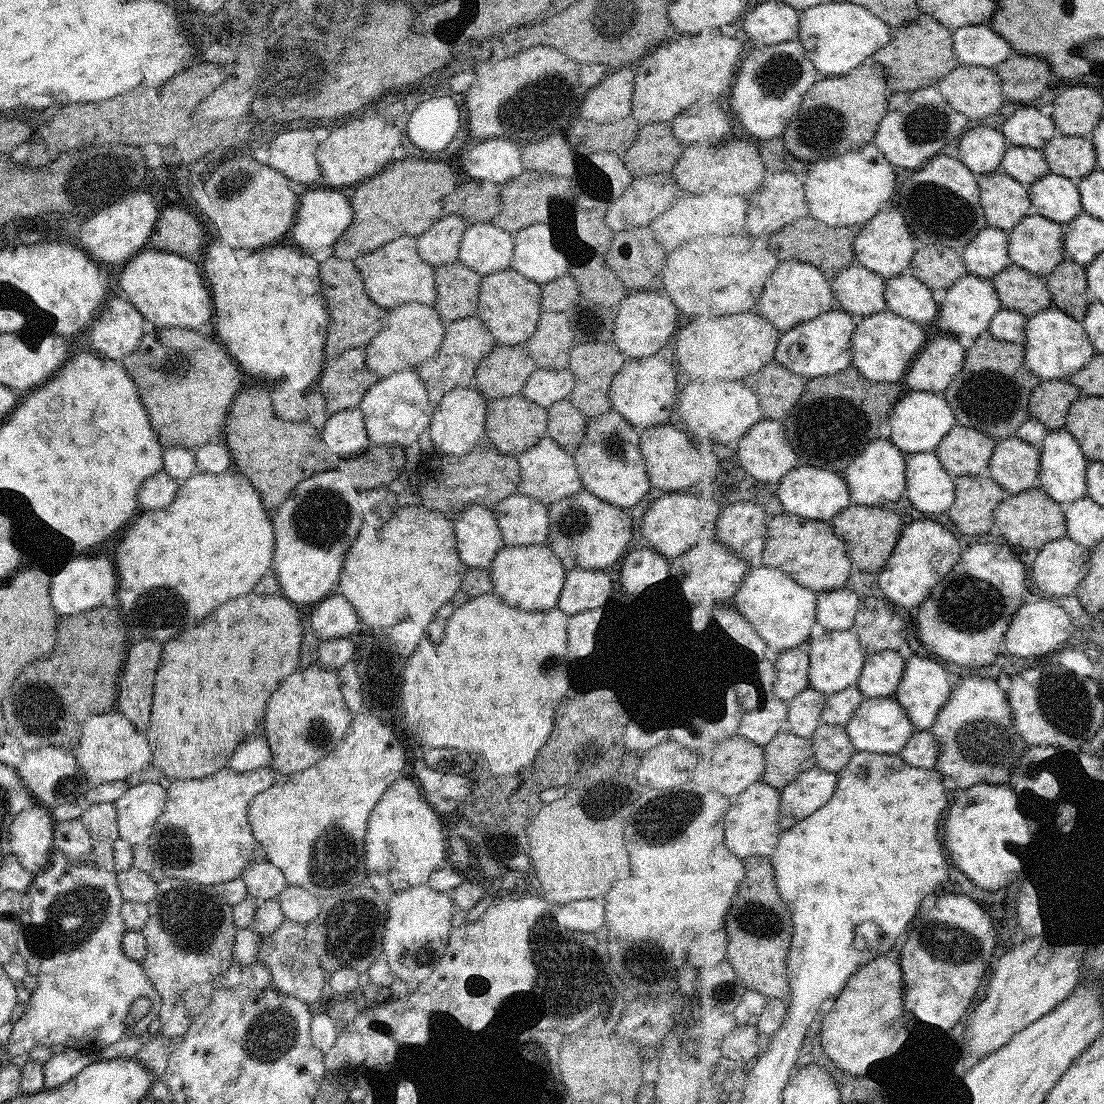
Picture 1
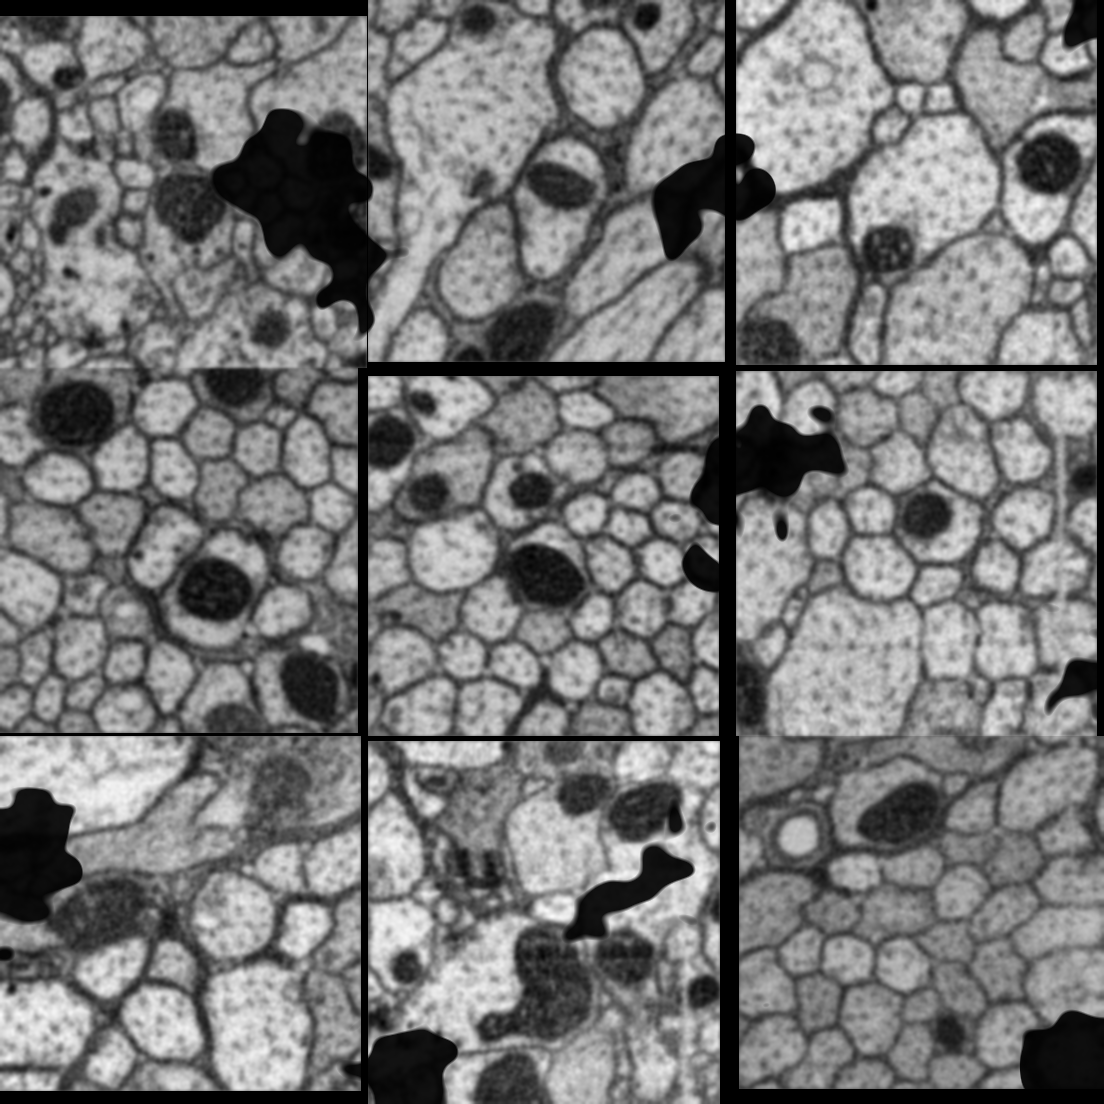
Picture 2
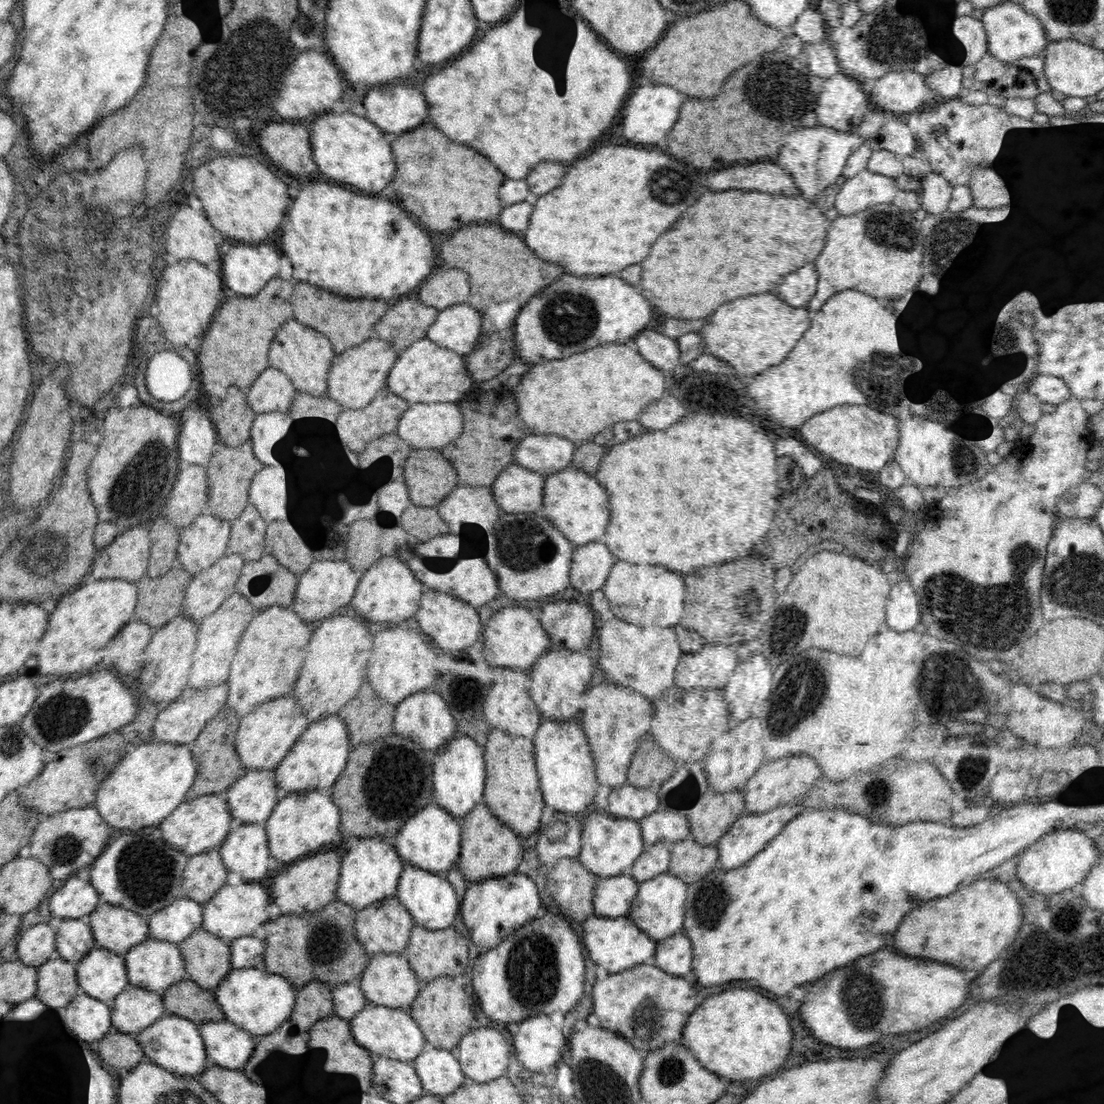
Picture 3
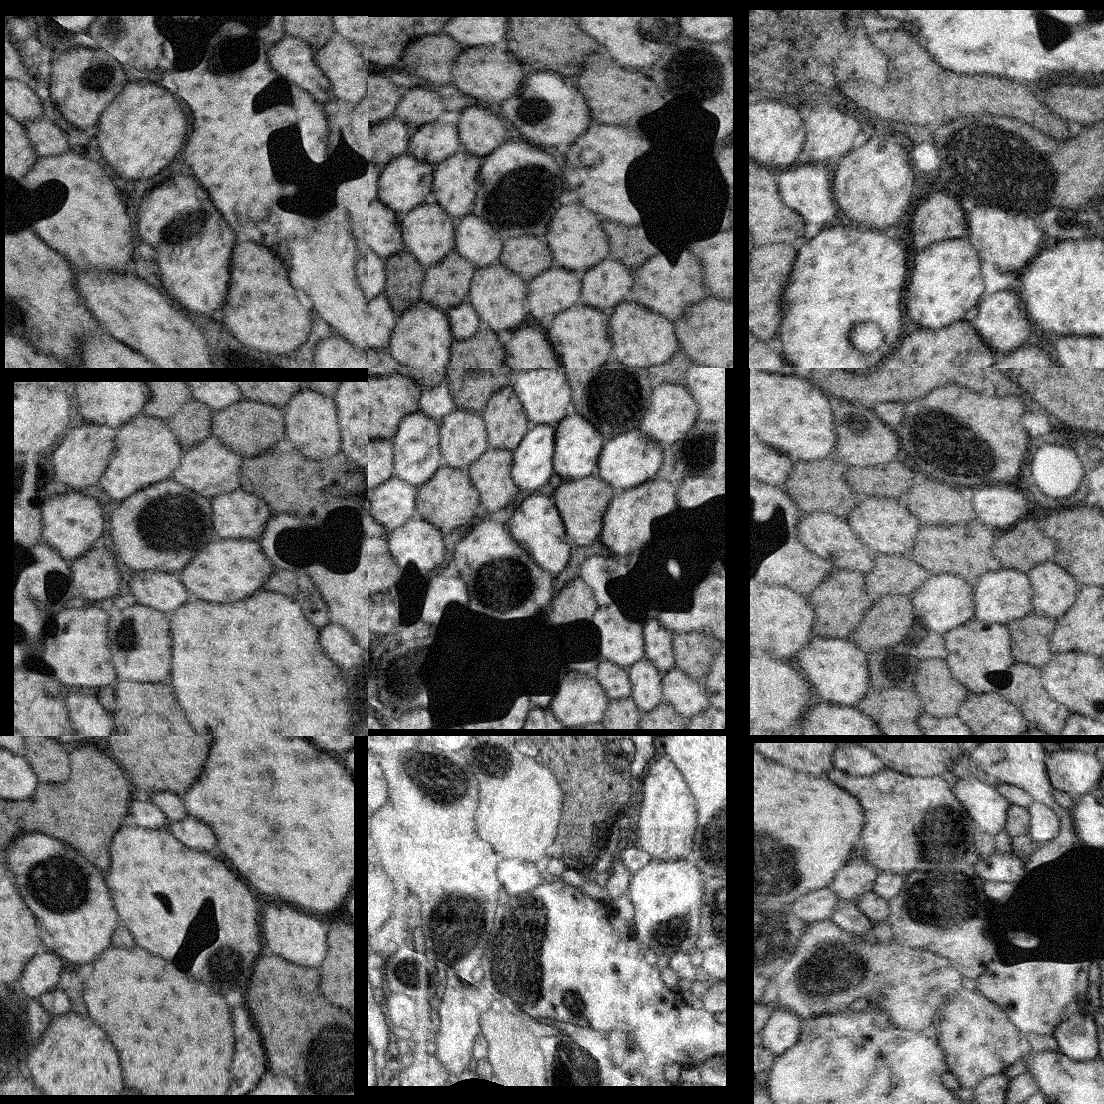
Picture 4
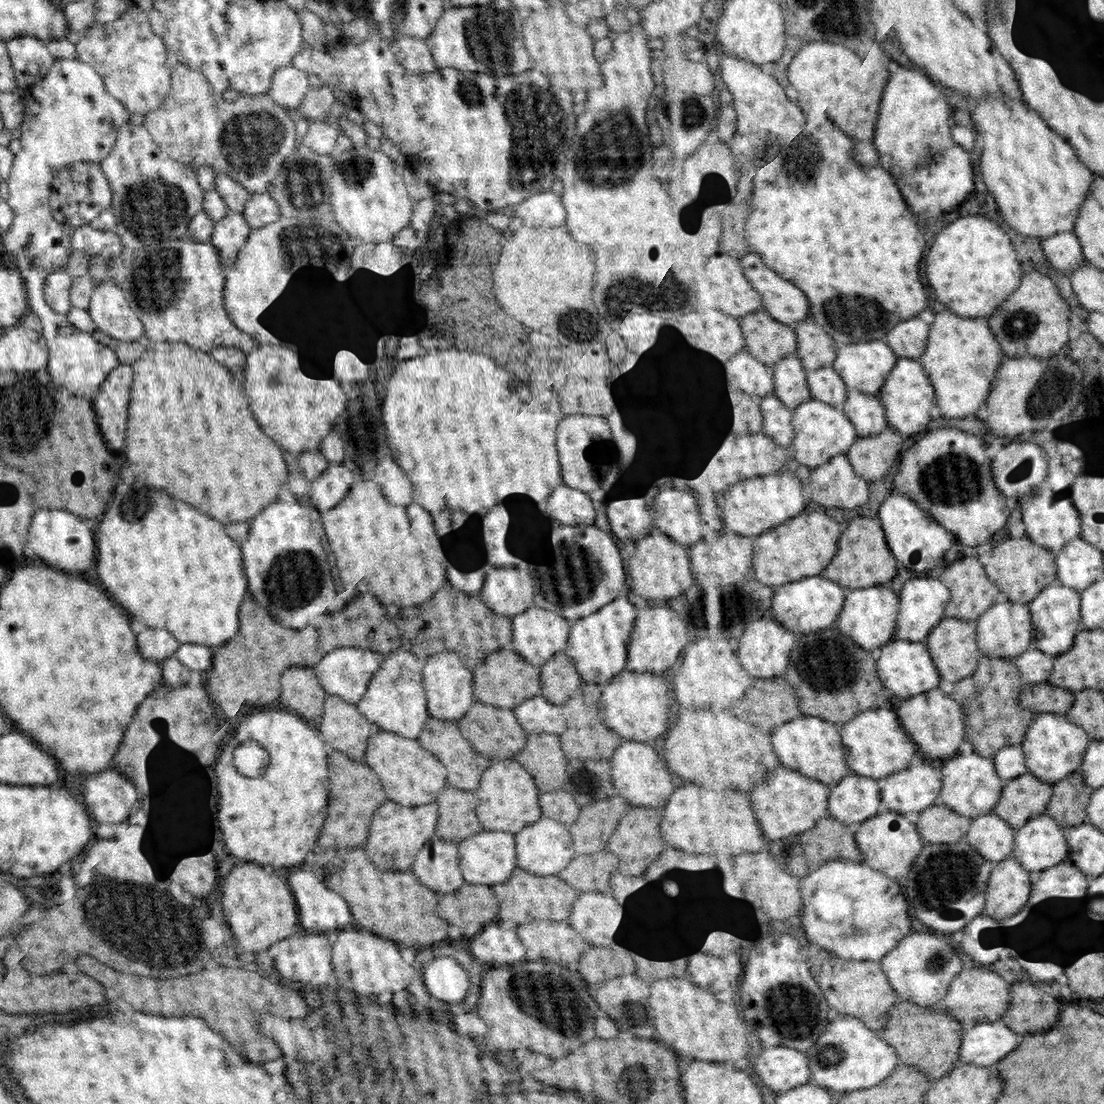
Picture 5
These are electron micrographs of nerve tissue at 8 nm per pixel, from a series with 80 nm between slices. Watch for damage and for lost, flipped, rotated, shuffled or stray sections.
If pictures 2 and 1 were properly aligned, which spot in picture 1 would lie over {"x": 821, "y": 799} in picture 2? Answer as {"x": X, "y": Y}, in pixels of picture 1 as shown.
{"x": 455, "y": 89}

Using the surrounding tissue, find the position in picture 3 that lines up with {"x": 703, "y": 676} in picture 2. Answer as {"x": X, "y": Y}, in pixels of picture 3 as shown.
{"x": 212, "y": 1038}

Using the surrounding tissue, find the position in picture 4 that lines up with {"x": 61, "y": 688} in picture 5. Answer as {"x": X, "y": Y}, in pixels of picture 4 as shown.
{"x": 289, "y": 791}

